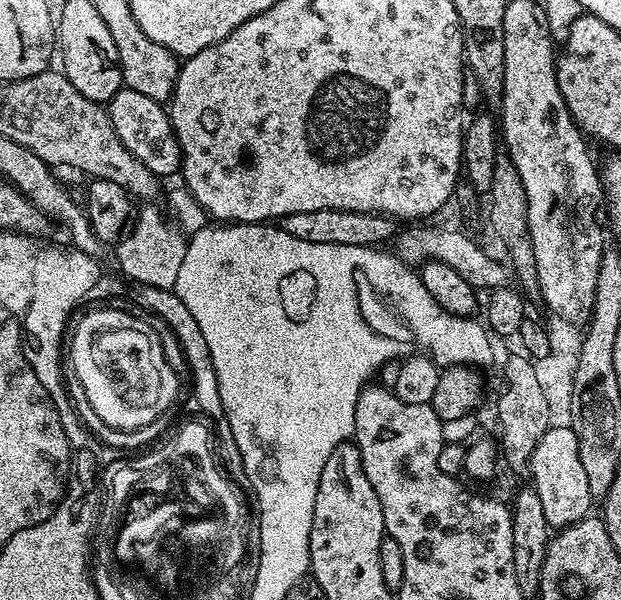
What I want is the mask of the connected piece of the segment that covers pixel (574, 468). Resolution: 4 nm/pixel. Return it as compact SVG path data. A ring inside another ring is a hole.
M554 424L550 427L535 447L534 455L529 461L528 472L533 475L531 487L539 495L543 505L546 522L554 530L566 529L568 525L579 523L590 516L595 500L591 495L587 474L583 471L582 460L579 455L579 439L568 424Z

